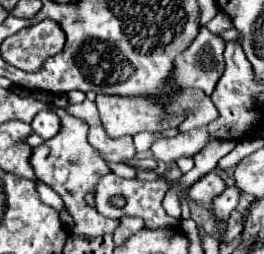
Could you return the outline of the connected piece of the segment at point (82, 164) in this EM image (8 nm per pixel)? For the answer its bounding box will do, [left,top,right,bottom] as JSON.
[30,103,118,237]

